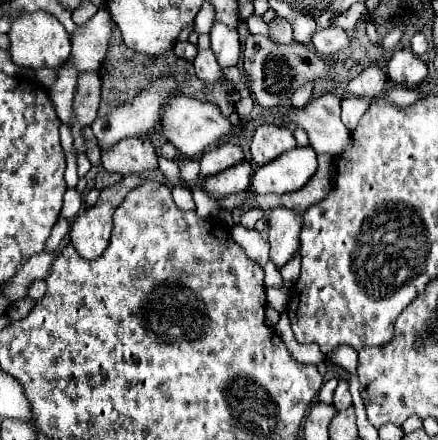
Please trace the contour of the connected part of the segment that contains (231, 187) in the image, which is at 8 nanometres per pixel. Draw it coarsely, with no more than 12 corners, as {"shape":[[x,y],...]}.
{"shape":[[251,164],[205,178],[203,190],[213,198],[239,194],[249,186]]}

